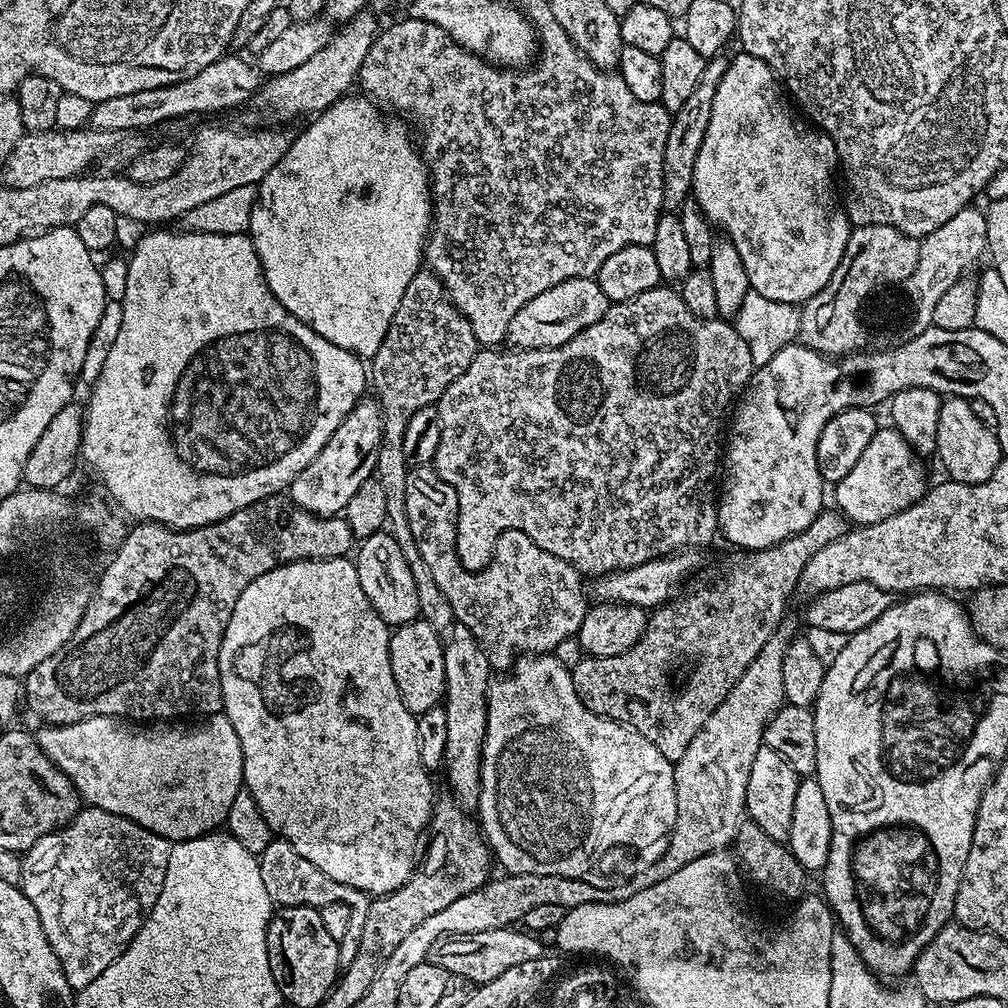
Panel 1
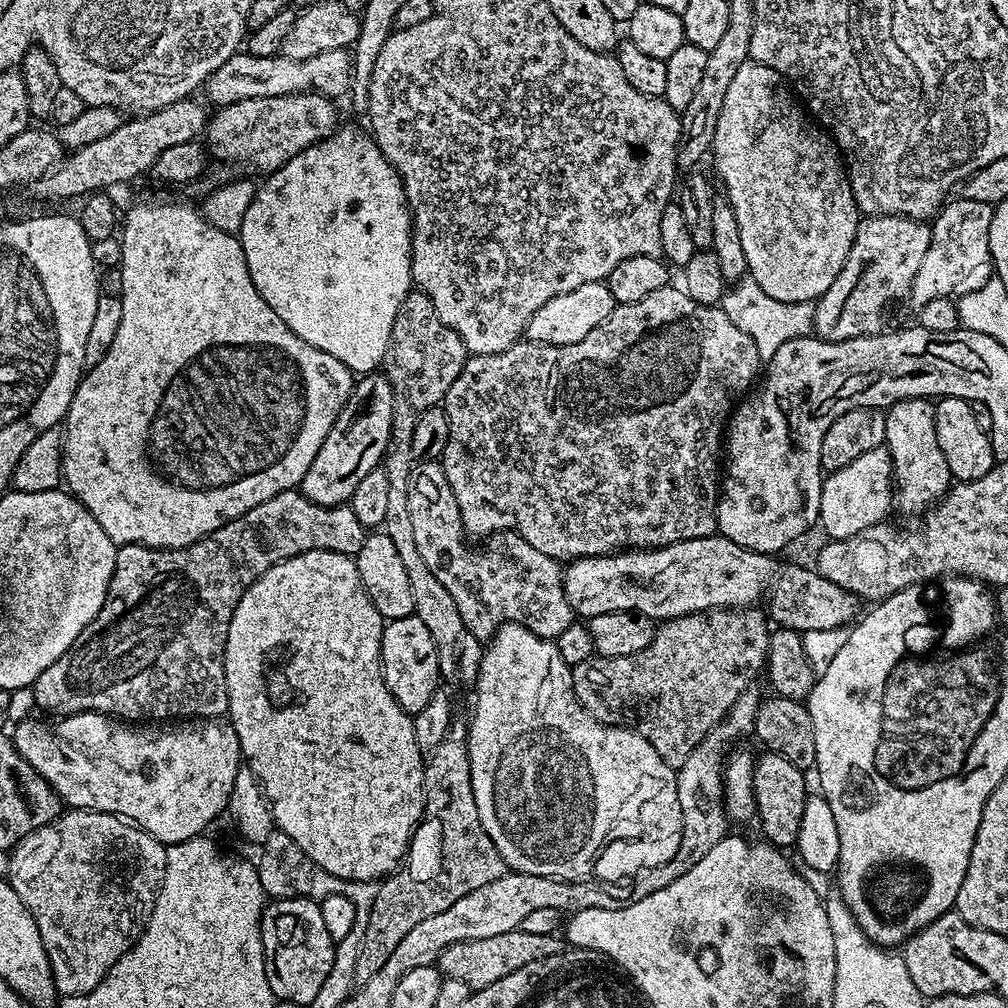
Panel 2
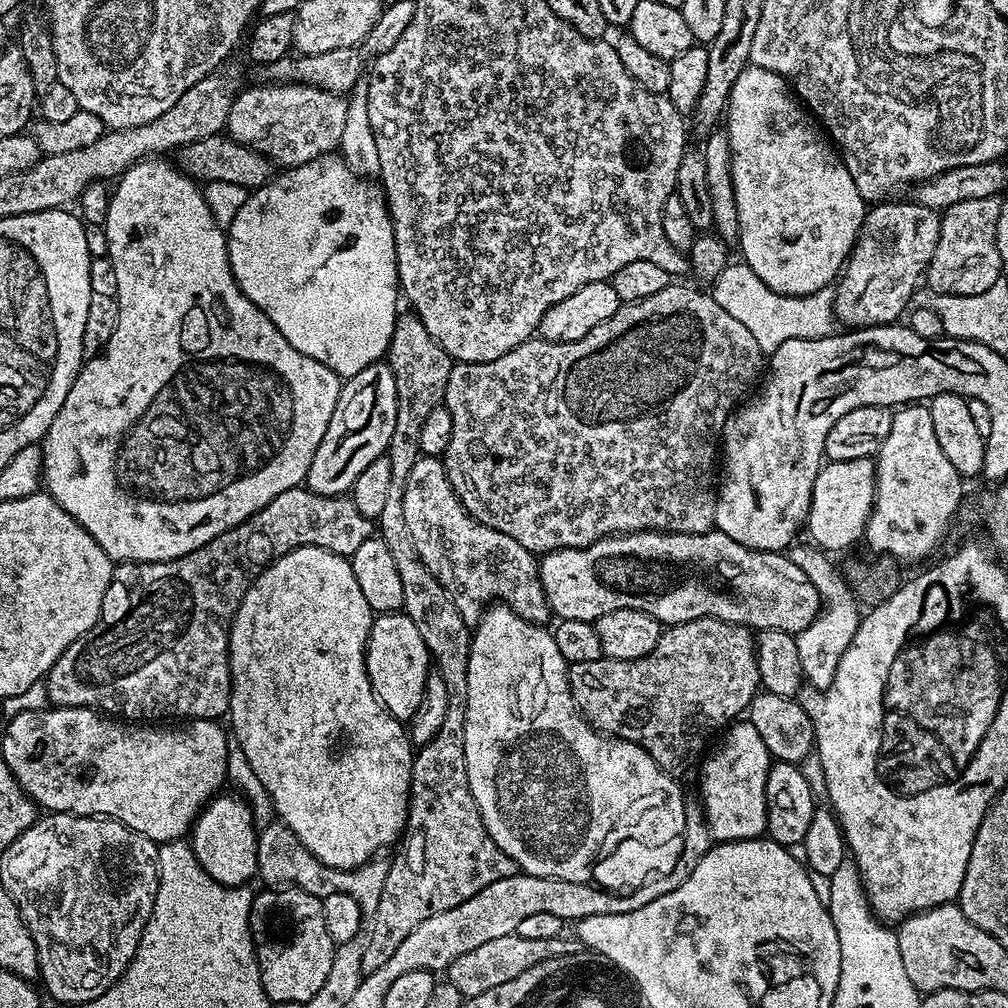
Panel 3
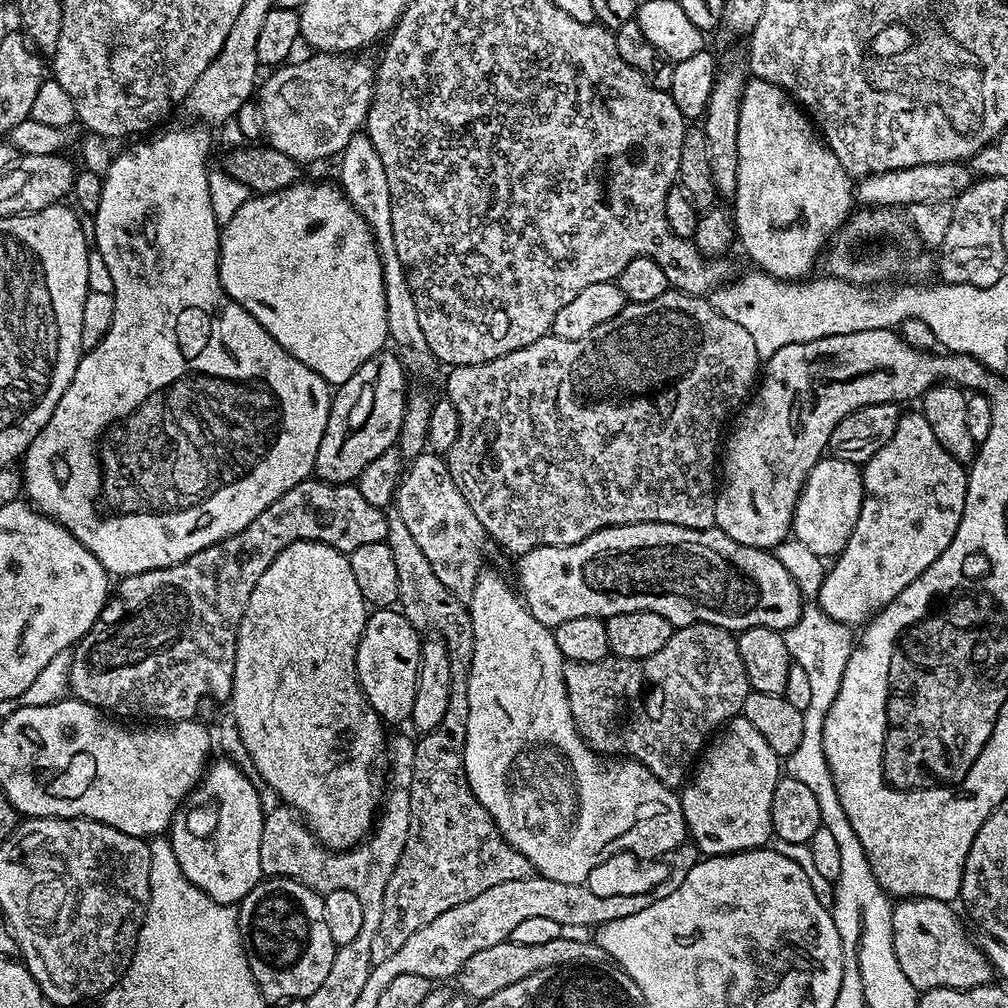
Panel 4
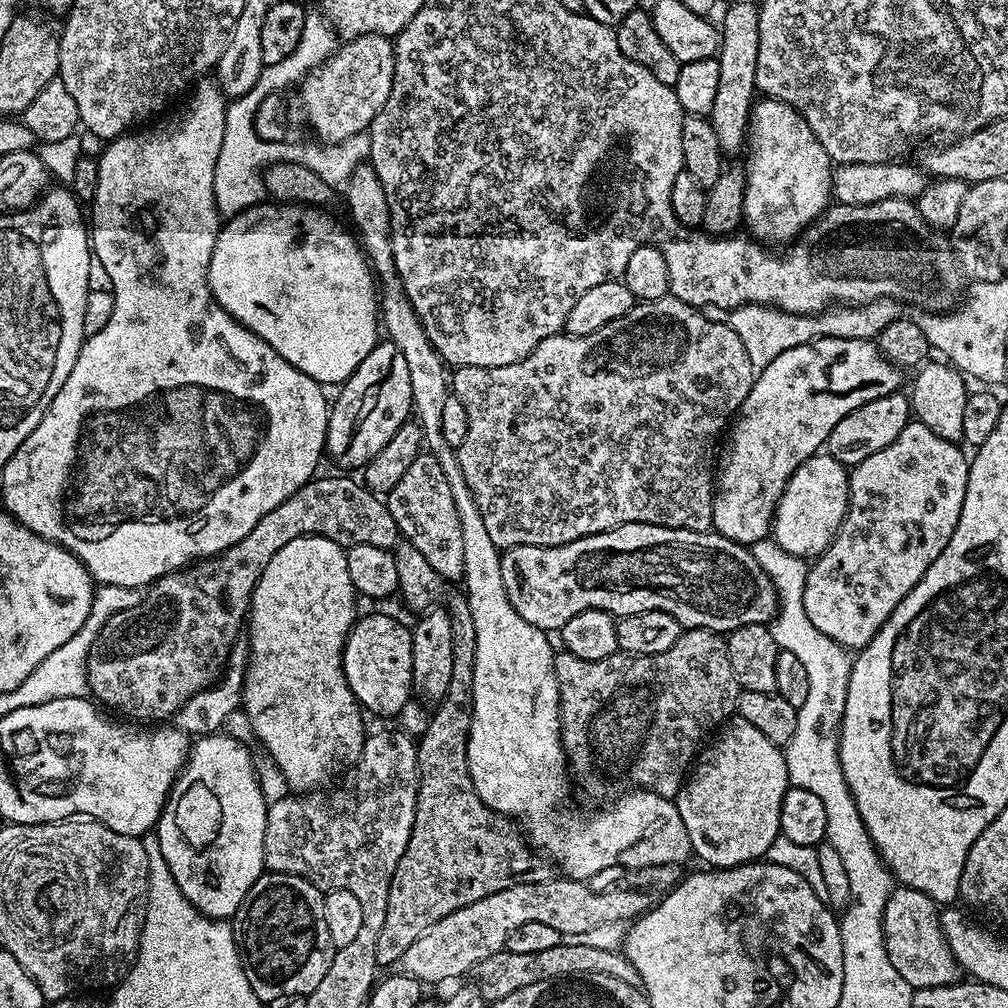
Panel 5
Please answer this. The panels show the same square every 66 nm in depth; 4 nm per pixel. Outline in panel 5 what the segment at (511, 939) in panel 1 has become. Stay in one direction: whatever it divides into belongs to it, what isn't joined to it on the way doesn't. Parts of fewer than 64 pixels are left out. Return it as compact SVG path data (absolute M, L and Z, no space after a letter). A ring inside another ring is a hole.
M561 942L558 946L550 946L550 950L542 950L542 954L514 954L507 950L490 954L490 958L482 958L482 962L476 964L474 986L485 1001L491 1002L506 998L506 994L514 994L514 990L522 990L522 986L530 986L543 980L562 980L566 976L604 974L626 982L639 983L638 970L634 970L623 951L611 952L610 949L599 948L596 944L580 943L584 942Z

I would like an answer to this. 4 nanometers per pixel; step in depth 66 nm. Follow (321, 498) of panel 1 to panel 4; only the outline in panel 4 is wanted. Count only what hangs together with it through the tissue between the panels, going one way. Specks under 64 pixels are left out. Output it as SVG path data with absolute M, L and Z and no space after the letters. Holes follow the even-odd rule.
M382 350L377 356L370 357L346 383L335 389L326 422L326 434L322 434L322 446L318 446L318 458L314 472L319 479L331 484L353 483L360 477L364 467L374 462L378 454L382 454L382 450L393 447L399 441L404 407L410 392L408 382L410 382L409 377L396 352Z

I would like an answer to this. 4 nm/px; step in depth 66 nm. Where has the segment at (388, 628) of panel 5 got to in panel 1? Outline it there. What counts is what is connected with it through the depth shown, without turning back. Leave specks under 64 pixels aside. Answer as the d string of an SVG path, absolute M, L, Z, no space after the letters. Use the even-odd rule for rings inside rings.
M417 618L393 627L388 638L388 653L390 670L394 670L394 682L398 682L398 694L402 694L406 710L417 717L443 701L446 686L444 646L441 633L436 632L430 622Z

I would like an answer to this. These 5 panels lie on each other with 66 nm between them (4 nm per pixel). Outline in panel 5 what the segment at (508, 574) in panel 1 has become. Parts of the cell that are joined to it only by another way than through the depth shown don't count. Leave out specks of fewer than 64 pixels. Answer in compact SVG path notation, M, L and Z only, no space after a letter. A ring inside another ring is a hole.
M421 454L402 474L398 486L386 494L386 503L394 522L400 528L403 539L408 540L418 550L422 550L426 562L438 570L445 582L460 582L464 579L464 547L462 546L462 522L454 504L454 494L446 473L438 466L438 458Z

